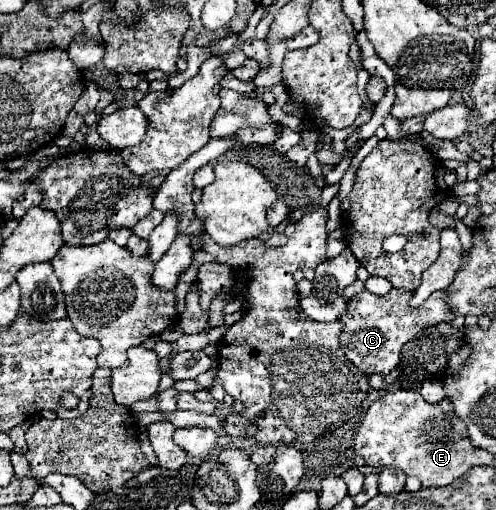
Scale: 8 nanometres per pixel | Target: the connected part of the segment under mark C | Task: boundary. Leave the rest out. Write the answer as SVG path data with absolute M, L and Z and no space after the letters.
M367 290L353 296L349 300L349 312L341 318L343 334L341 346L347 352L347 358L357 364L357 368L371 376L371 374L389 374L399 364L401 346L407 344L421 328L451 322L455 318L451 306L447 304L445 292L435 292L423 306L411 308L409 300L411 294L403 290L391 290L385 296L375 296Z

